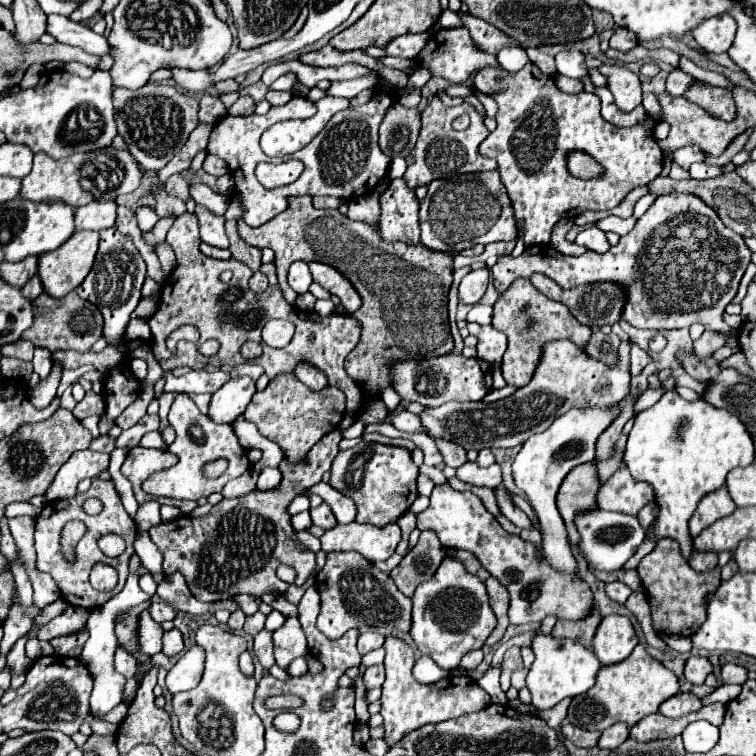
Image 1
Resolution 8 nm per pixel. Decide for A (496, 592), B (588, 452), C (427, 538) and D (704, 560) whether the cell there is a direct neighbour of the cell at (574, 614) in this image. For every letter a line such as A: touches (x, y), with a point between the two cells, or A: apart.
A: touches (508, 594)
B: touches (557, 570)
C: touches (436, 536)
D: apart

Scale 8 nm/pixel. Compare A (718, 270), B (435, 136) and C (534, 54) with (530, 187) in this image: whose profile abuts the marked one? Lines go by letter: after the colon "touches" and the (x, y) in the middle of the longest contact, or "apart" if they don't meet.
A: touches (537, 244)
B: touches (485, 156)
C: touches (541, 70)

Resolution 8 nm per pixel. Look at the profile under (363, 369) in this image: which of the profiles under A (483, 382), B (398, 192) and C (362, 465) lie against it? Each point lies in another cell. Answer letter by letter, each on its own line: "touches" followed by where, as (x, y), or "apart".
A: touches (414, 359)
B: touches (395, 241)
C: apart

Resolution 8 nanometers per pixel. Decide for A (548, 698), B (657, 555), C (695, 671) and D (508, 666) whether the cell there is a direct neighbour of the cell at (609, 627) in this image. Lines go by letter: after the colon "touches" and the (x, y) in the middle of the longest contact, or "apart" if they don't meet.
A: touches (597, 658)
B: apart
C: apart
D: apart

